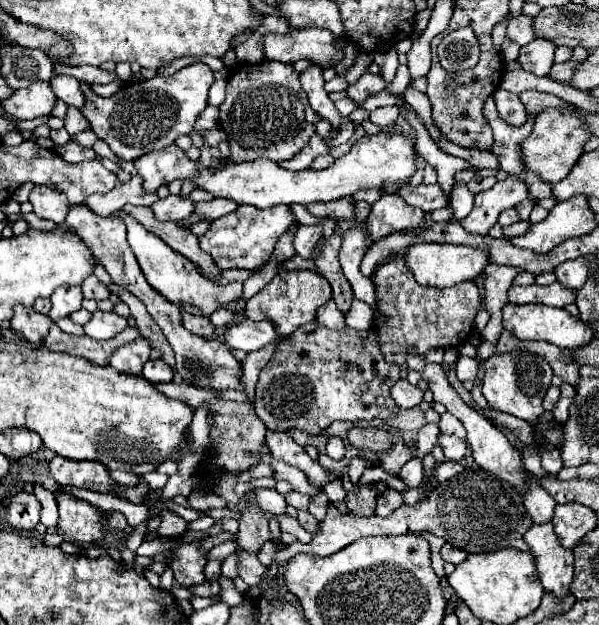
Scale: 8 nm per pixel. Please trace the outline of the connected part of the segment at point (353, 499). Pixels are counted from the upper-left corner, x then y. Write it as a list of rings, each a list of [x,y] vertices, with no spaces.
[[[371,486],[361,488],[359,492],[347,494],[347,506],[351,510],[351,514],[359,514],[359,516],[373,516],[375,510],[375,490]]]

